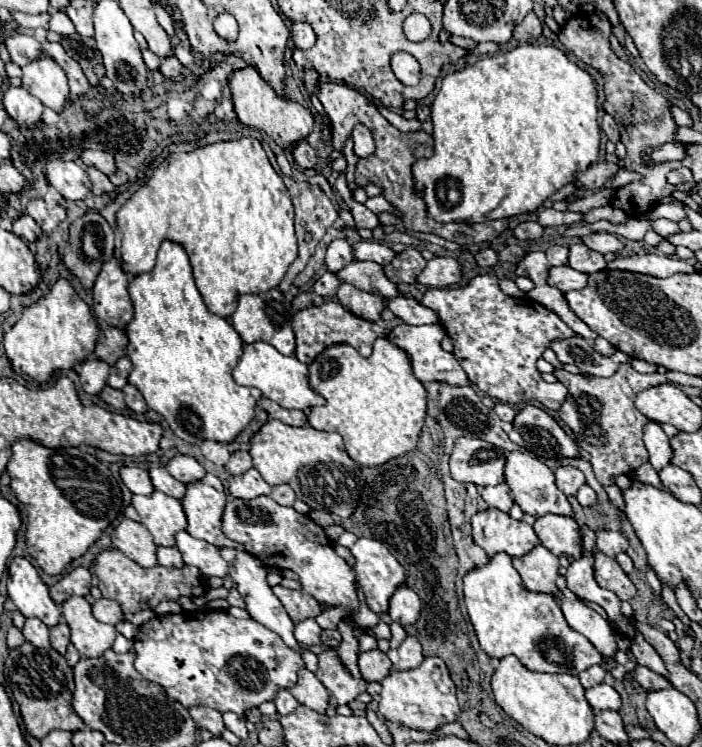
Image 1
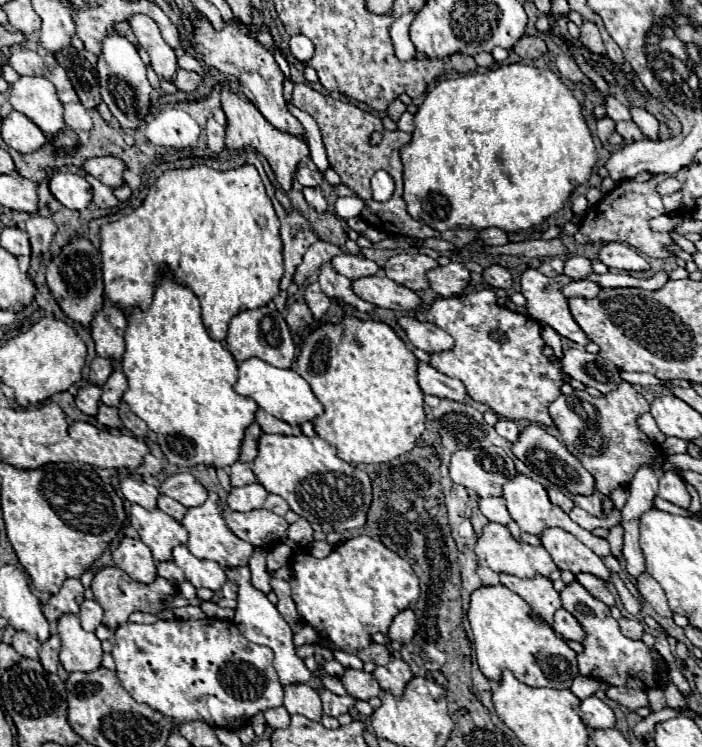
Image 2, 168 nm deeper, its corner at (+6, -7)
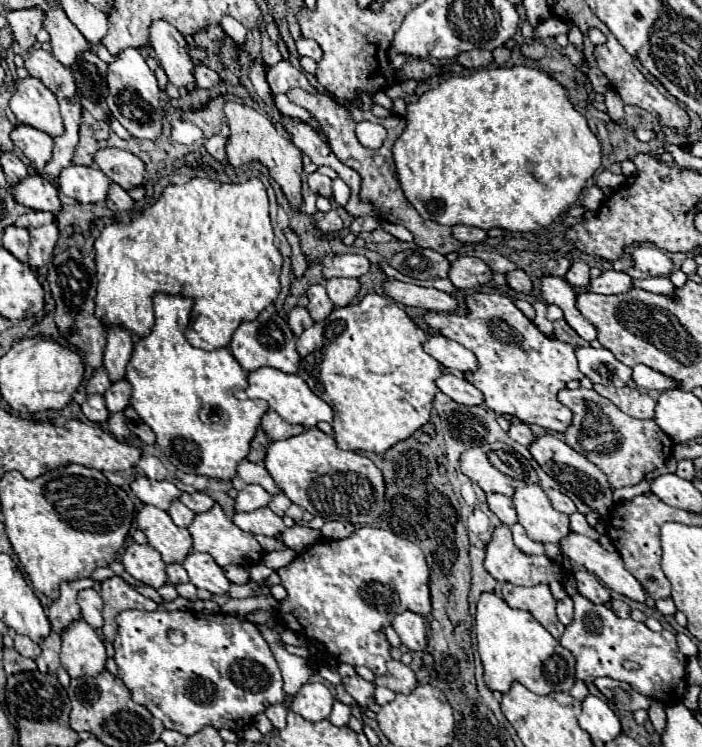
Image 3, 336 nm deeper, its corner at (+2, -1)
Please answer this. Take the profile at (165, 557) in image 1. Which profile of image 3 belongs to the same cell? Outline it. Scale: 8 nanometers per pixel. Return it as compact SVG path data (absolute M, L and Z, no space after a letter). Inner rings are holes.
M168 564L166 566L166 574L168 574L168 582L170 584L180 584L180 582L188 582L188 574L184 570L182 564Z

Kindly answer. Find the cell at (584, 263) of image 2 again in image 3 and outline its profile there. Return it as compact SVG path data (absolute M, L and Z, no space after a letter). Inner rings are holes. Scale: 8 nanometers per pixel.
M582 260L578 262L572 262L568 274L566 274L566 280L574 286L574 288L584 288L590 280L590 266Z

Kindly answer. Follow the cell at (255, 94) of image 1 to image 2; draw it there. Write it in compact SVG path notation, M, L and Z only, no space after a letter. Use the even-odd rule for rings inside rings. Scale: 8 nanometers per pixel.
M222 88L222 110L226 114L228 126L226 126L226 148L234 152L244 152L244 150L254 150L262 154L268 164L272 166L272 172L276 176L276 182L284 192L288 192L294 184L294 174L298 164L308 156L308 146L302 140L296 140L296 136L288 136L286 132L280 132L268 124L268 120L256 110L252 102L246 98Z

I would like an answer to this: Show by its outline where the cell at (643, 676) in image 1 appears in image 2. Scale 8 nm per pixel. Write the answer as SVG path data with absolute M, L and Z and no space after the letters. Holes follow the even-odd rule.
M610 686L606 690L606 696L614 702L618 702L620 706L624 706L626 710L630 712L636 712L638 708L642 706L648 706L648 696L646 692L640 692L640 690L634 690L634 688L616 688L616 686Z

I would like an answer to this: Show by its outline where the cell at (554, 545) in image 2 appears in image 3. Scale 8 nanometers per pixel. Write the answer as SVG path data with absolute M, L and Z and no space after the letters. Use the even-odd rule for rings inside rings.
M572 532L558 544L562 554L566 554L572 562L584 566L588 572L596 574L606 584L606 588L636 602L646 600L642 584L624 568L618 552L608 552L598 542Z

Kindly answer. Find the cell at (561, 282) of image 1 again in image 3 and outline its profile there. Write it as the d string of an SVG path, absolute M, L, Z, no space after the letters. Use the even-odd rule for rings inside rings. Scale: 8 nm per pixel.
M606 270L596 278L590 278L590 284L586 286L588 292L596 294L622 294L632 286L632 278L624 272Z

